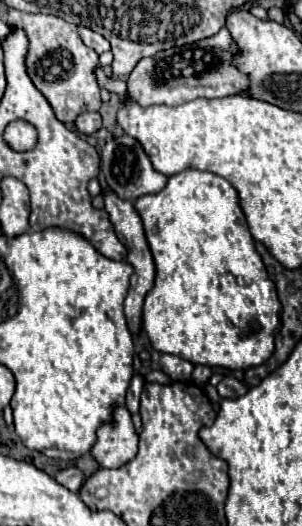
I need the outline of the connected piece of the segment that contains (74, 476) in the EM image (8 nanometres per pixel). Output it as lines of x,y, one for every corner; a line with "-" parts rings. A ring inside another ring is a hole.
67,467
67,469
59,471
59,473
55,475
55,479
57,479
61,485
65,485
67,489
71,489
73,493
79,493
79,489
81,489
83,483
85,483
85,475
83,475
83,471
79,471
77,467

